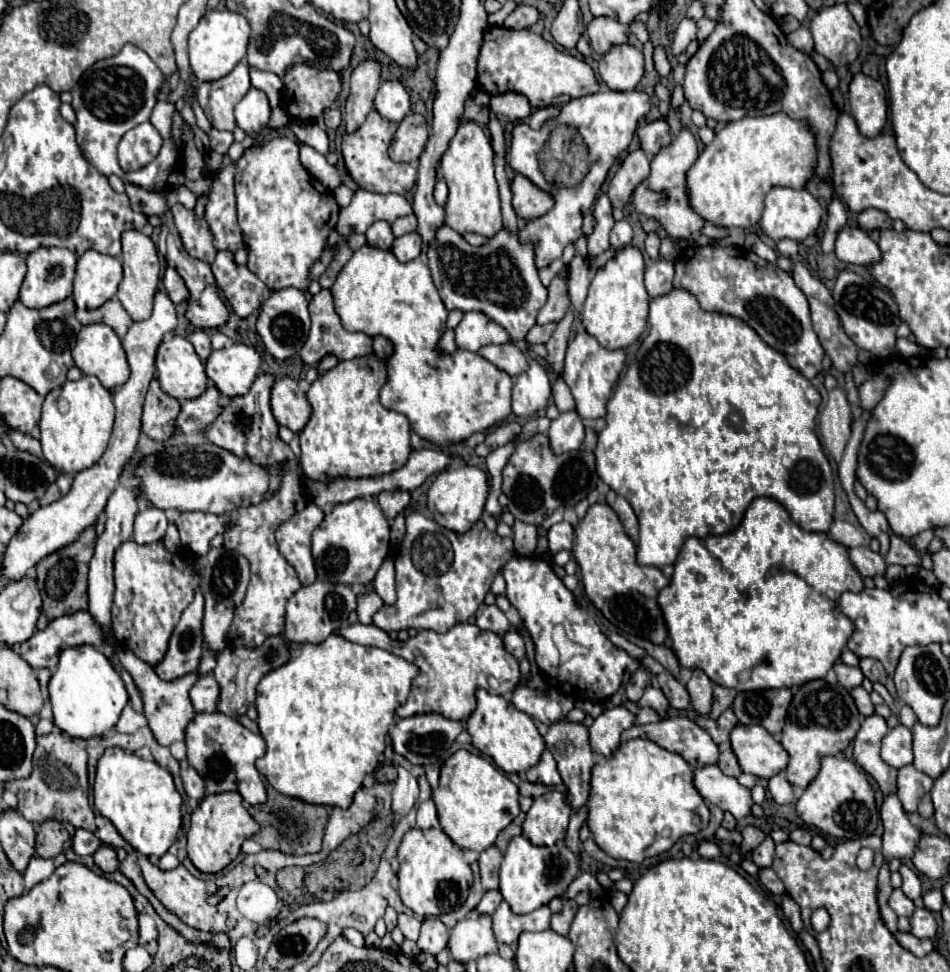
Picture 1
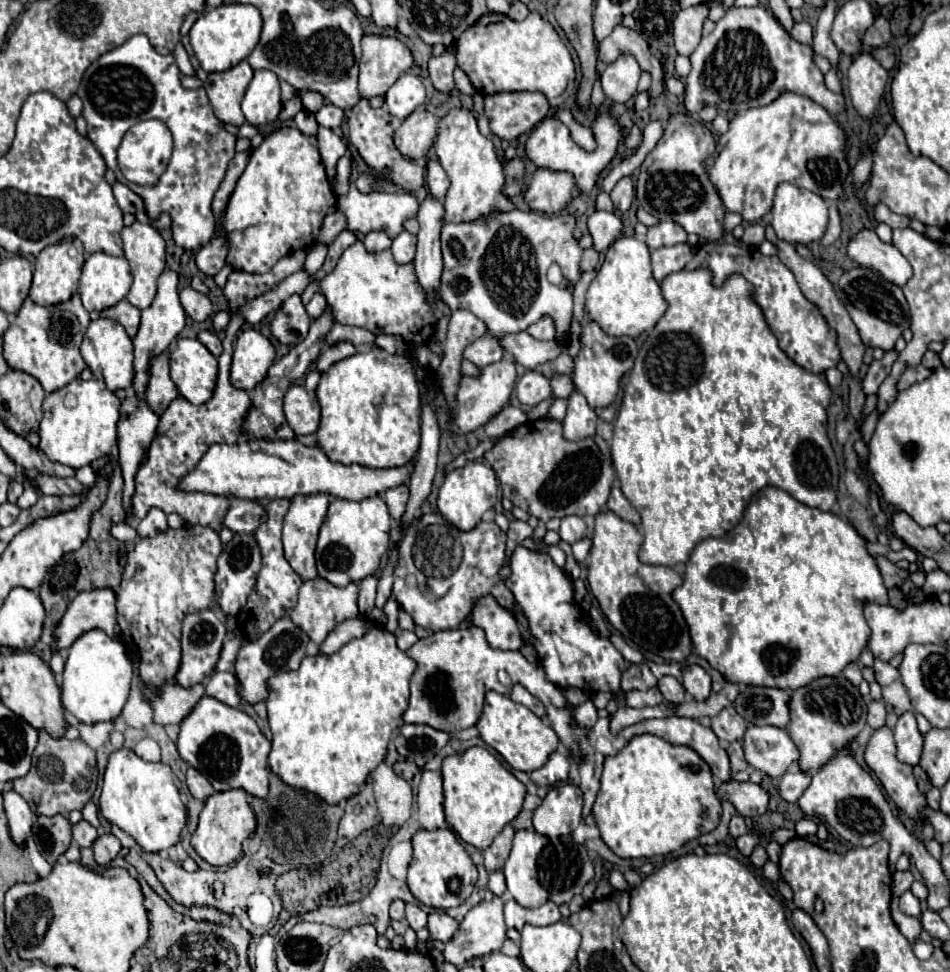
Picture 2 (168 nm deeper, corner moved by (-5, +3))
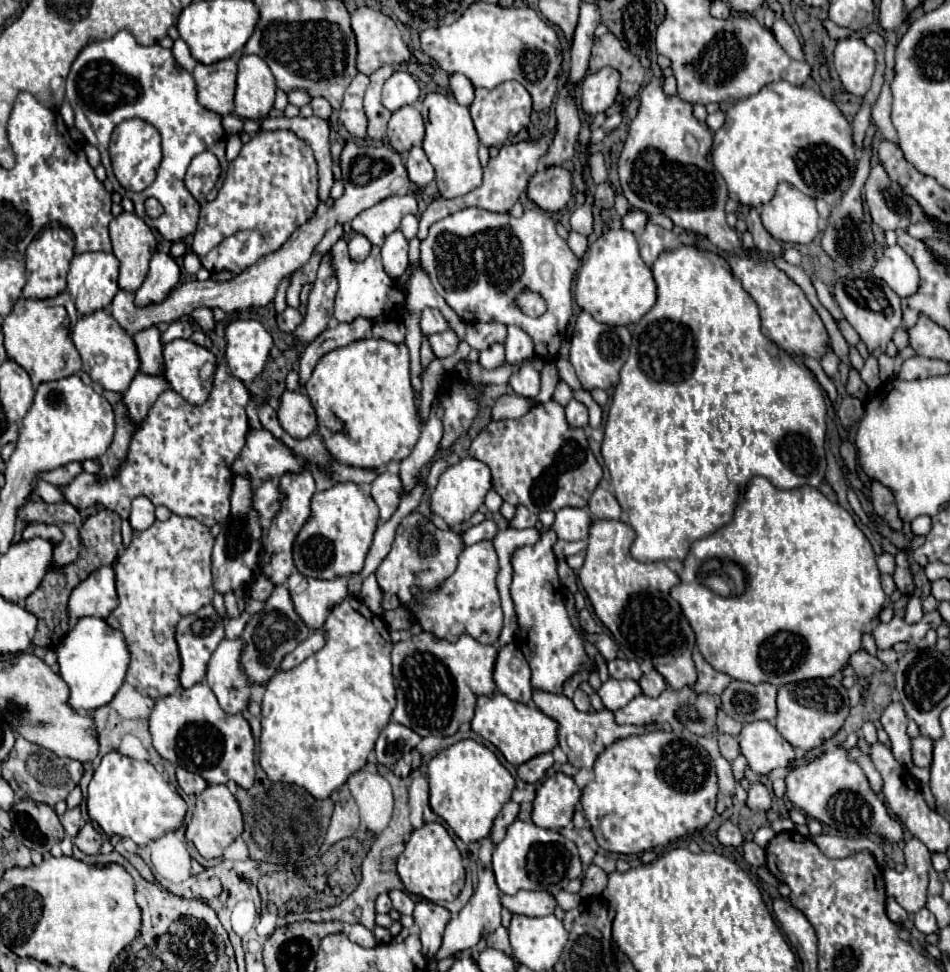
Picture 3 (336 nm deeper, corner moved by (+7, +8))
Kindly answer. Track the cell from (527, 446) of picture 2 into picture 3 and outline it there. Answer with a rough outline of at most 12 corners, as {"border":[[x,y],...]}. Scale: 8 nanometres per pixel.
{"border":[[556,401],[490,421],[470,457],[532,513],[586,507],[602,479]]}

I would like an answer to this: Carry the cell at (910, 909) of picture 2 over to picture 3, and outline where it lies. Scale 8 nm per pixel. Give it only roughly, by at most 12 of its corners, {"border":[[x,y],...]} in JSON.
{"border":[[894,897],[886,899],[886,911],[894,923],[904,923],[906,909]]}

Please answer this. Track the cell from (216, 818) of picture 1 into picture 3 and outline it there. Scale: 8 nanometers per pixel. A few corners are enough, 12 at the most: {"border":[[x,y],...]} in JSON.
{"border":[[226,785],[196,799],[186,841],[204,859],[224,855],[242,833],[242,813]]}

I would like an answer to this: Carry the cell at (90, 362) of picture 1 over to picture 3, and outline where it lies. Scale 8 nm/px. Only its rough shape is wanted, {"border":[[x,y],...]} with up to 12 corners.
{"border":[[102,309],[78,319],[72,343],[102,389],[138,373],[132,337]]}

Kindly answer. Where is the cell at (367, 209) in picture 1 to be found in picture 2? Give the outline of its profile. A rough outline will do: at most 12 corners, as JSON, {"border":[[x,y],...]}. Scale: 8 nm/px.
{"border":[[352,161],[350,189],[338,198],[348,230],[386,230],[396,238],[418,200],[408,192],[358,192]]}

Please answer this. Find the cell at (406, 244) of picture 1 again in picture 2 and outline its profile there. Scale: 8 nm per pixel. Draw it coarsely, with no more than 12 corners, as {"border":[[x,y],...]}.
{"border":[[406,230],[392,242],[398,264],[412,262],[416,236]]}

